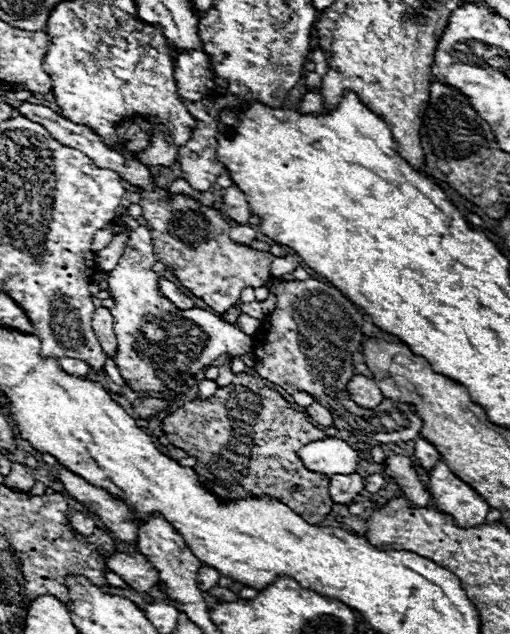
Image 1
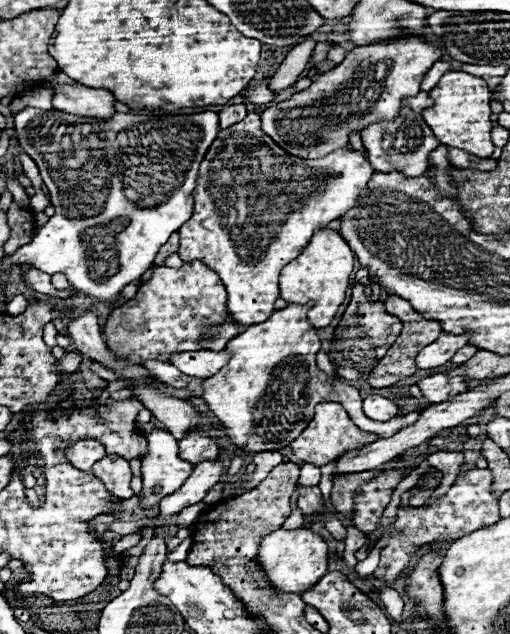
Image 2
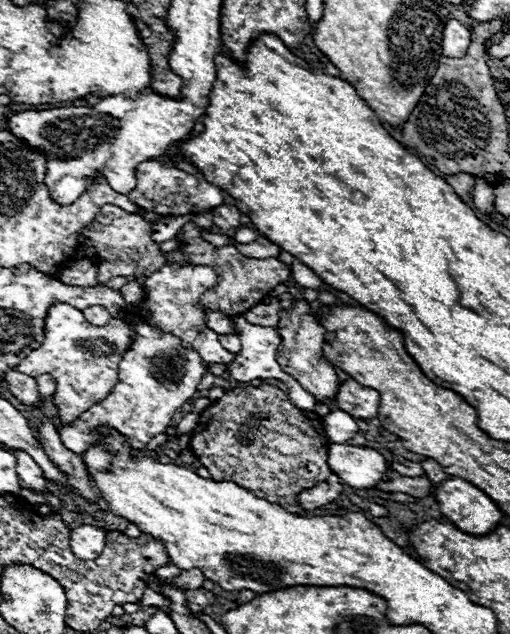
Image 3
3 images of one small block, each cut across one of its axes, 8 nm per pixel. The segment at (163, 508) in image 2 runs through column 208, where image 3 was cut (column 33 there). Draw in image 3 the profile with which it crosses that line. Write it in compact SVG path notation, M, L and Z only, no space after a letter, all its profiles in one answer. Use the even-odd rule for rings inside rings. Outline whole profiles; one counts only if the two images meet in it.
M12 450L16 456L16 474L20 480L22 488L30 488L34 492L44 492L46 490L46 478L40 466L24 452L24 450Z

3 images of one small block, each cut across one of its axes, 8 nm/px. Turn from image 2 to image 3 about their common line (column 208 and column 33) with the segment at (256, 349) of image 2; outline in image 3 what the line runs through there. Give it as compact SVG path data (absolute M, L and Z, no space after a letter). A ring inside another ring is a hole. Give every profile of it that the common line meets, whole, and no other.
M12 368L12 370L6 372L4 380L8 384L8 390L20 400L20 404L24 404L24 406L36 406L38 402L42 402L36 378L28 376L28 374L22 374L16 368Z

